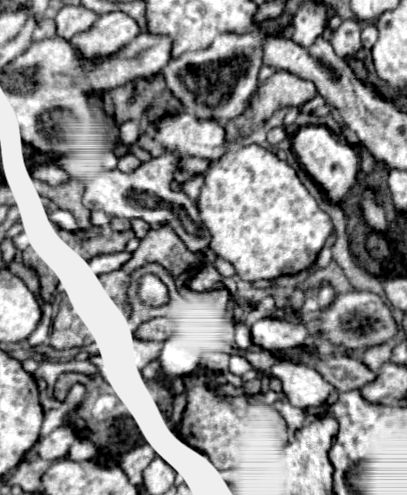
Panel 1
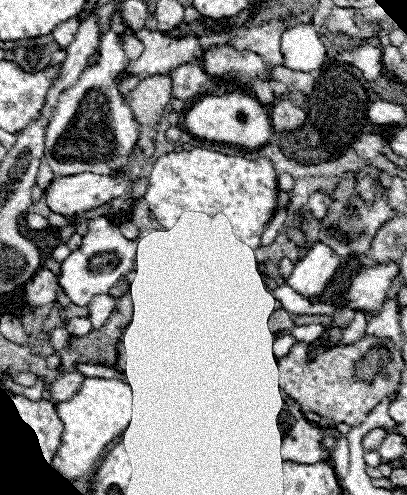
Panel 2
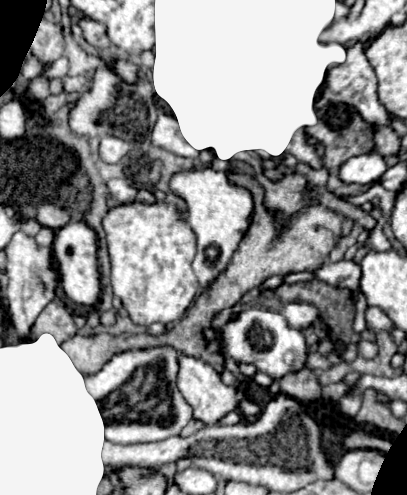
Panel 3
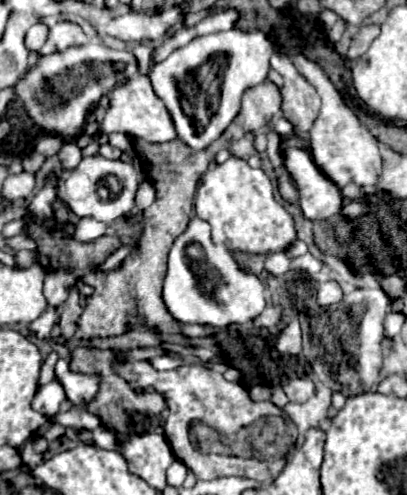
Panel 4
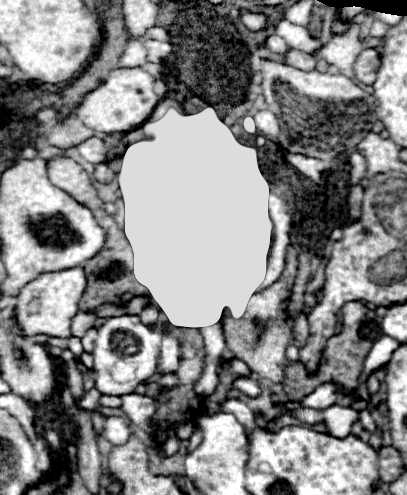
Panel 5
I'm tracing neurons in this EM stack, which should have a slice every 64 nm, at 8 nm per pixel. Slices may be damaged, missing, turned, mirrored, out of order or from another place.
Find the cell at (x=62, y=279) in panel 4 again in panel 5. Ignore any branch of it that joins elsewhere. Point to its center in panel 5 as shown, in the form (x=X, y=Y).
(x=312, y=478)

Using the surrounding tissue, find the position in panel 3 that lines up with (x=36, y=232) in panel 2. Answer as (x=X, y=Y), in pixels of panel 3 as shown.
(x=254, y=404)

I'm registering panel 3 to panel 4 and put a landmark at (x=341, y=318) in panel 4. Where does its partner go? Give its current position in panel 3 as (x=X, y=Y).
(x=108, y=119)

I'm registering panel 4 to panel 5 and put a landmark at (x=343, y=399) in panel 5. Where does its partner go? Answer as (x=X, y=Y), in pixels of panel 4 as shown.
(x=67, y=403)

